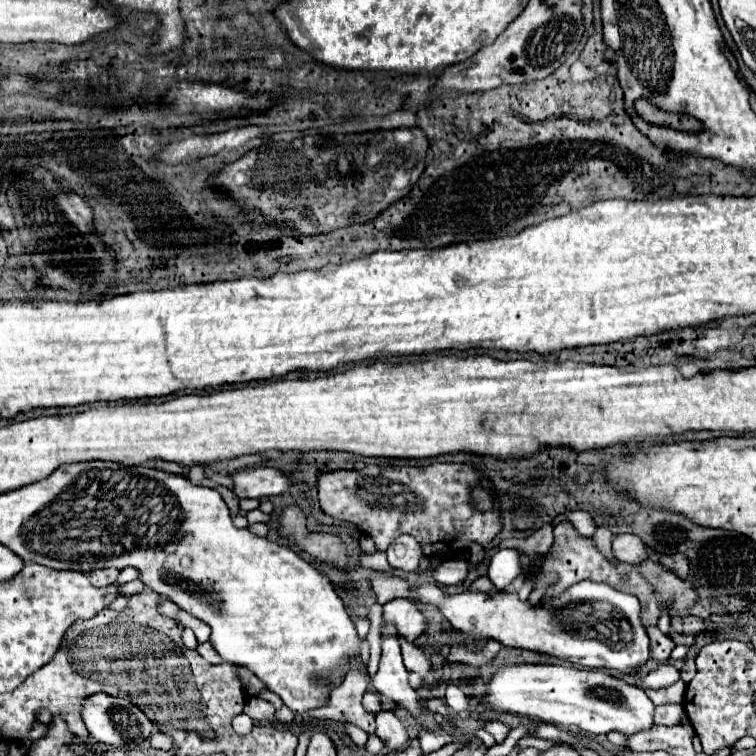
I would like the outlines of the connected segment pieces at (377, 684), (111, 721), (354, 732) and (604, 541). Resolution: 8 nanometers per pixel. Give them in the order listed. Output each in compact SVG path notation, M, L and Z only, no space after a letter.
M382 626L382 658L372 684L382 696L394 700L400 708L406 708L412 718L426 728L424 706L418 692L408 684L408 670L402 662L396 634L398 632L394 626Z
M102 692L84 698L80 714L82 714L82 720L84 720L90 736L92 736L92 742L100 742L106 746L118 748L118 746L140 744L152 732L152 722L134 704L130 704L128 700L122 700L122 698L102 694Z
M346 724L346 732L350 734L350 738L354 740L354 744L358 746L358 748L366 748L366 742L368 742L368 734L364 732L364 730L360 730L360 728L356 728L356 726L352 726L352 724Z
M606 526L598 527L592 536L596 547L606 558L609 560L615 560L615 557L612 553L612 539L613 534Z

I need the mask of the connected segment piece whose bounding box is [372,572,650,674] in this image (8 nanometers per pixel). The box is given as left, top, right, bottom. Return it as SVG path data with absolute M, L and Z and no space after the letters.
M382 572L372 574L372 588L380 604L386 604L394 598L418 598L422 602L438 606L454 630L466 632L470 636L494 638L510 648L542 652L592 670L612 670L628 674L640 670L642 660L648 660L650 656L648 634L644 632L638 616L638 598L628 592L614 590L608 584L598 584L590 580L578 582L560 596L552 598L548 606L530 606L510 592L494 596L480 592L462 592L448 596L436 584L420 584L412 590L412 584L408 584L406 580Z

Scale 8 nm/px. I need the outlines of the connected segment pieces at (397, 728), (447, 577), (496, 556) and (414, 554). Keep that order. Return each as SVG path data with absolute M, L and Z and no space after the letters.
M380 710L376 714L376 736L390 750L402 750L408 746L408 740L410 740L402 722L392 712L386 712L386 710Z
M462 558L446 560L432 574L434 574L434 580L440 582L440 584L446 584L446 586L448 584L460 584L468 576L468 562L462 560Z
M500 548L492 554L488 576L500 590L506 590L522 572L524 570L522 570L520 554L516 550Z
M402 534L398 536L386 550L388 554L388 564L394 566L394 568L402 568L406 572L416 572L420 568L420 560L424 556L420 544L408 536L408 534Z

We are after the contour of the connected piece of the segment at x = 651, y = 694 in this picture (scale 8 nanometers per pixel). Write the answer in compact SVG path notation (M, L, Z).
M678 680L676 684L668 686L668 688L658 688L658 690L646 690L648 698L654 704L682 704L684 700L684 690L686 684L682 680Z

